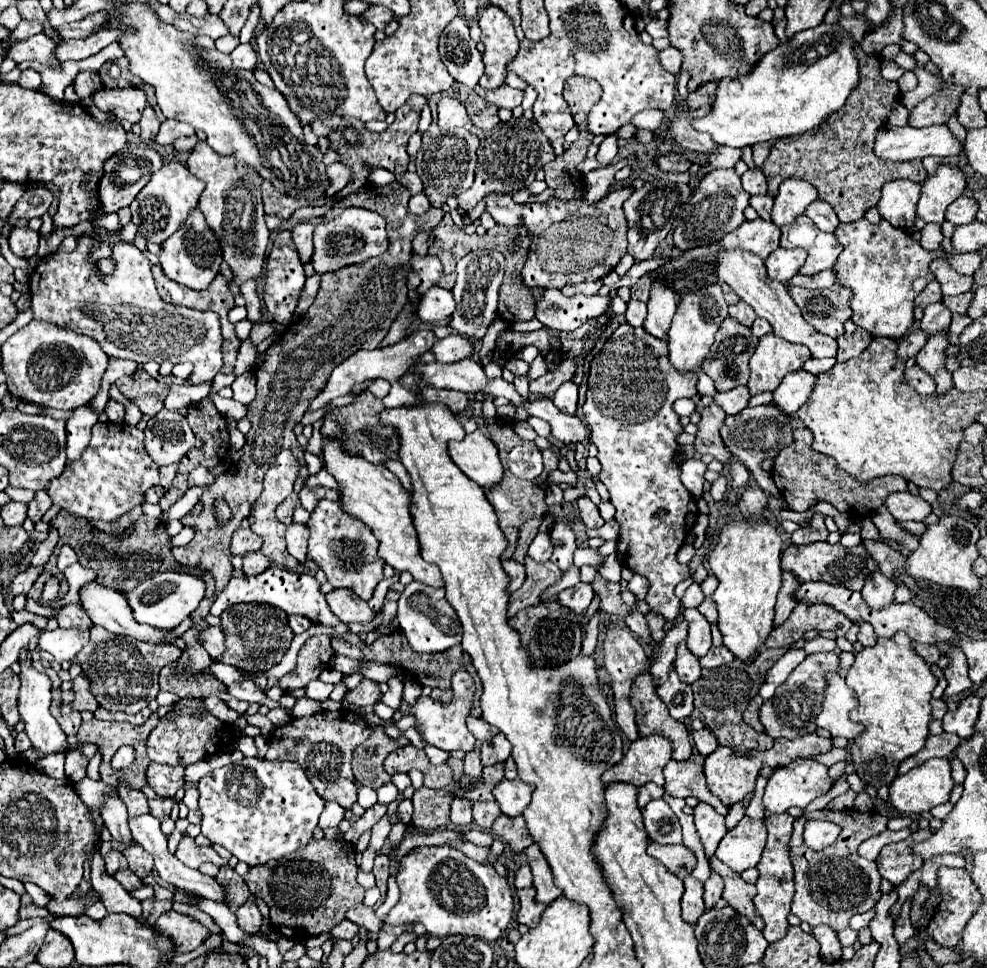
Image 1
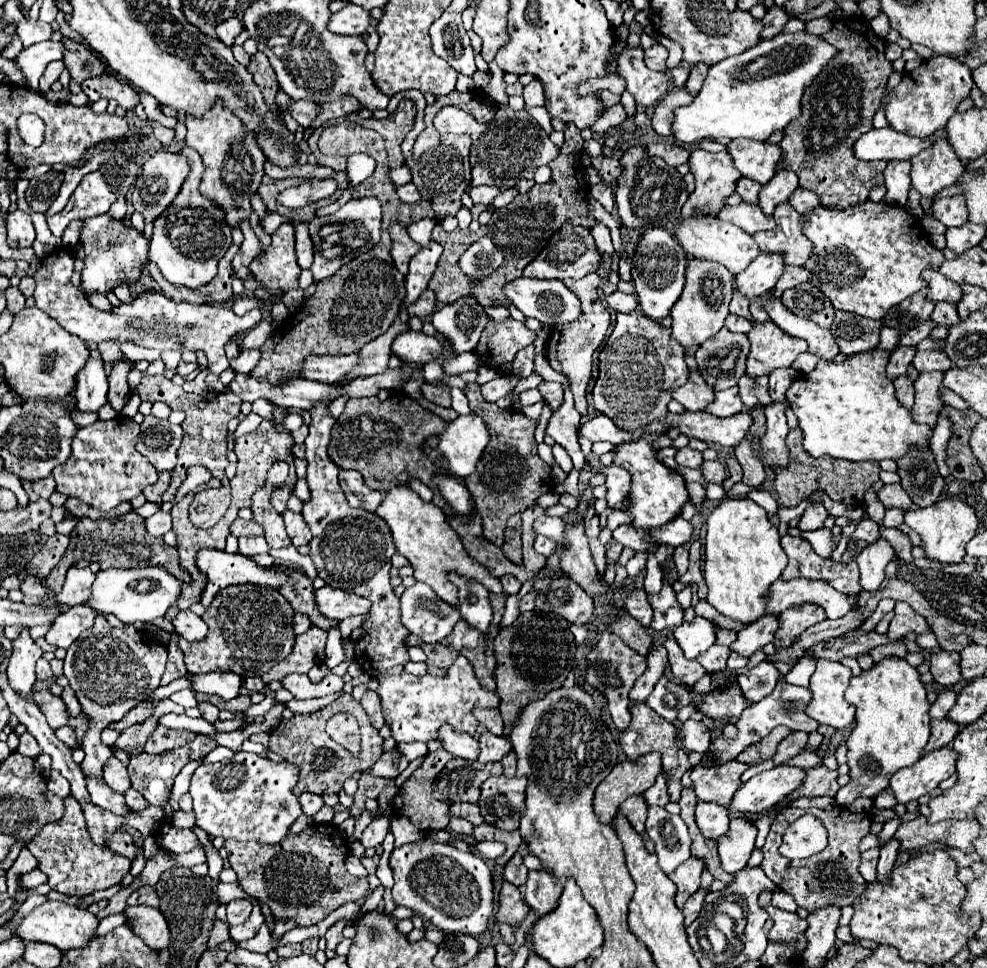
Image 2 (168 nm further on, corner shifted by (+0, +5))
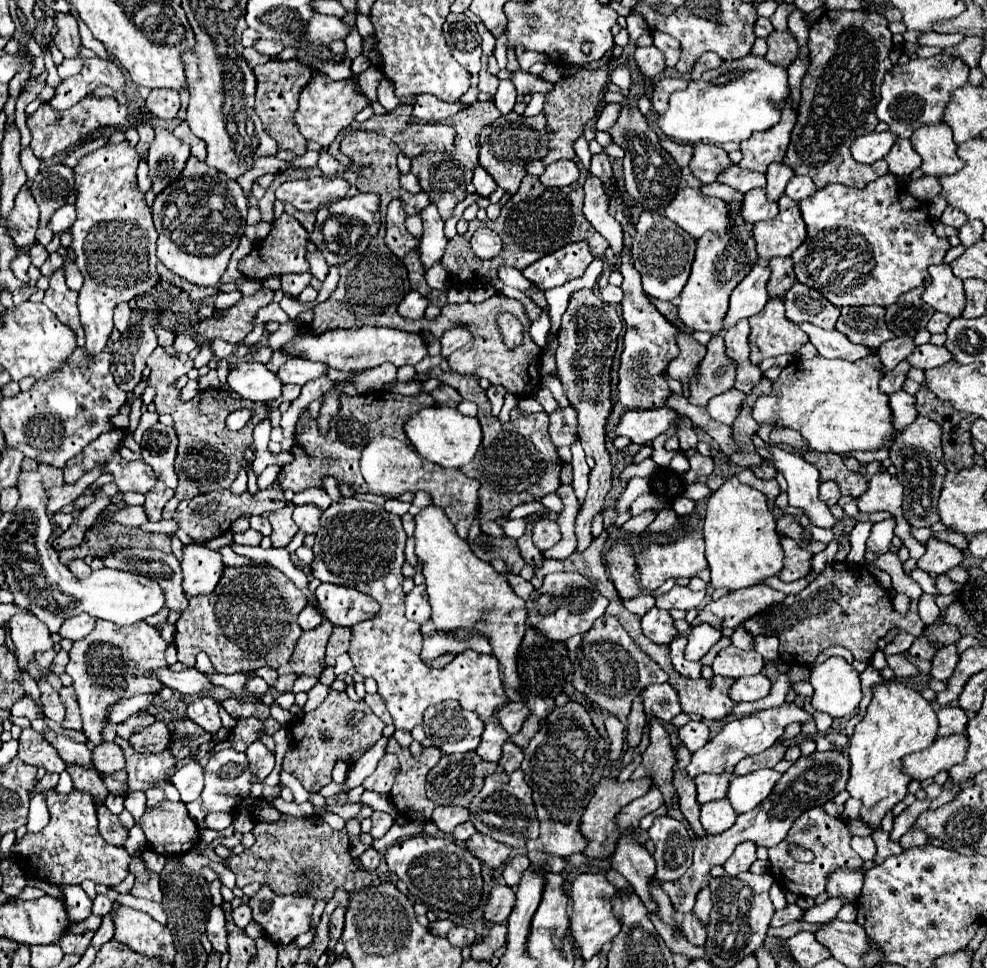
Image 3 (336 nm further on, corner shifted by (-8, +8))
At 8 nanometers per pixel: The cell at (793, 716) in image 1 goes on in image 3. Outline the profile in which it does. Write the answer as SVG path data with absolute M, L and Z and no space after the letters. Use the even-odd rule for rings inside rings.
M782 704L778 708L760 710L760 712L754 712L750 716L744 716L744 718L734 718L712 740L708 740L706 746L702 746L700 750L696 750L692 754L692 760L686 766L686 770L688 770L690 778L696 778L698 774L720 774L720 772L732 770L742 758L760 754L766 748L770 748L772 744L776 744L776 740L784 732L786 724L806 722L808 718L812 718L812 714L806 712L804 708L798 708L796 704Z

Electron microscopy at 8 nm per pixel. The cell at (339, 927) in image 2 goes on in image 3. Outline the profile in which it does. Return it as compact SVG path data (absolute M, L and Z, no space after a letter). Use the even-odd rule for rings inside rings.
M338 906L338 908L332 912L332 918L330 918L330 938L334 938L334 940L338 940L340 934L342 934L344 914L346 914L346 910L344 910L342 906Z

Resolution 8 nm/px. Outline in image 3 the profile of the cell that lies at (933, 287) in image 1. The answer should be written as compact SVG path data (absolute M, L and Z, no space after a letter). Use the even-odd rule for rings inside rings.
M924 288L910 290L902 294L896 304L886 308L888 330L896 336L916 336L916 332L922 330L934 314L934 310L920 300L920 292L924 292Z

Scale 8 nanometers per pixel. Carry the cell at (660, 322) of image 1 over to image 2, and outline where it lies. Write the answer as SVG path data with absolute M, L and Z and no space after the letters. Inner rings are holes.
M662 227L648 229L638 241L636 253L632 257L632 281L636 285L636 295L646 317L662 321L670 315L670 309L680 299L684 289L684 271L686 271L686 253L680 243Z

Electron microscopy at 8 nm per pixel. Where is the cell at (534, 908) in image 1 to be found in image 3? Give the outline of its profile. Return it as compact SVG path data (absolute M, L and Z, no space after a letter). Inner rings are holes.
M496 886L492 892L490 892L490 898L484 906L484 920L490 920L490 922L506 922L508 920L508 914L514 906L514 892L510 886Z

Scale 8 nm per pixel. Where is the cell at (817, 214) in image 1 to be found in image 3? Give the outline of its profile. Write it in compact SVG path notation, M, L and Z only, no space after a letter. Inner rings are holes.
M794 176L792 182L788 182L788 186L786 186L786 194L796 202L800 202L802 198L808 198L814 190L816 190L816 186L808 176Z

